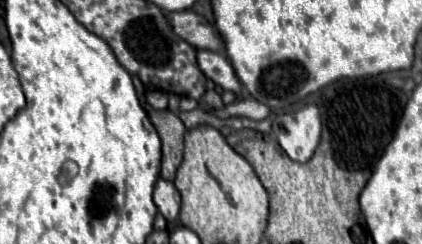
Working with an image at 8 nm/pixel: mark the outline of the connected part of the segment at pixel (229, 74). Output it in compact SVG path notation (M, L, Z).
M196 49L196 63L208 79L212 79L216 85L224 87L226 91L238 93L242 89L232 65L228 63L228 59L224 55L218 55L218 53L206 51L206 49L200 49L200 51Z

